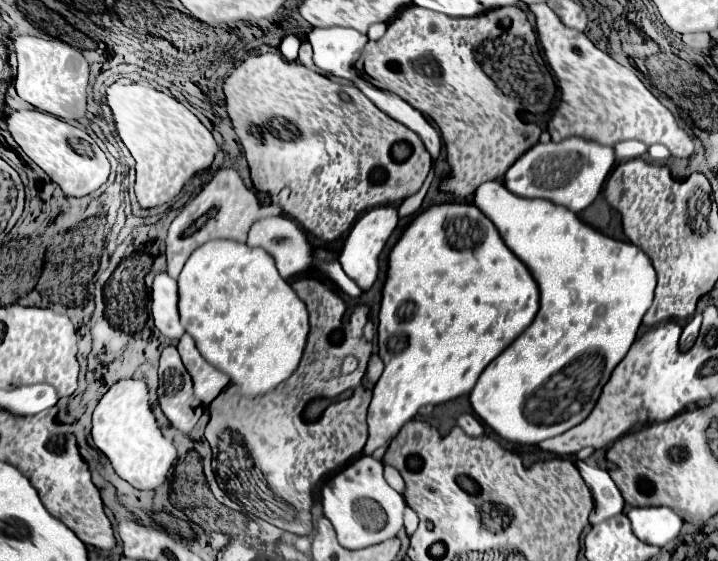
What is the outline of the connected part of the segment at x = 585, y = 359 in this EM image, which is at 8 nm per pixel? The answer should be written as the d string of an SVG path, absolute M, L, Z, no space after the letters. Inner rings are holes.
M483 182L475 190L475 206L481 208L481 212L487 218L493 220L505 246L529 268L533 280L539 286L541 308L539 308L533 324L509 348L505 348L505 352L499 354L487 366L487 370L483 370L475 388L469 394L469 402L471 402L473 412L489 428L493 428L503 440L537 446L541 440L563 434L565 430L569 430L571 426L575 426L587 418L587 414L591 412L591 408L603 388L601 382L605 384L609 380L613 368L623 360L623 356L631 348L631 344L637 336L637 328L641 326L643 314L649 310L649 306L653 302L653 290L657 284L655 270L651 266L651 260L637 246L607 238L598 230L593 230L591 226L583 224L577 218L577 214L573 214L565 206L551 204L549 200L543 200L543 198L515 196L501 182ZM575 360L581 360L581 398L579 398L581 408L579 408L579 412L575 412L575 416L569 416L569 418L553 422L553 424L529 422L523 414L525 400L535 390L543 388L553 374L561 372L565 366L573 364Z

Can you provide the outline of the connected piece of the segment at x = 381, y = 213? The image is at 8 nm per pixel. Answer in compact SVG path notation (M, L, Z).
M377 206L367 210L363 216L357 218L355 226L349 230L341 254L339 254L339 262L345 270L345 274L363 290L369 290L373 286L373 282L377 280L377 272L379 272L379 254L387 242L387 238L391 236L391 232L397 226L397 208L395 206Z

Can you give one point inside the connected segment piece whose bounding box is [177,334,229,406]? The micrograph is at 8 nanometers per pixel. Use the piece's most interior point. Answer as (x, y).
(208, 382)

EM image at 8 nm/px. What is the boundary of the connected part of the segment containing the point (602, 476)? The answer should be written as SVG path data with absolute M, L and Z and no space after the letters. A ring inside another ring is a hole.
M577 460L577 468L585 480L585 484L589 486L593 500L595 500L595 508L589 516L591 524L603 522L619 512L623 512L623 496L619 494L615 482L609 478L609 474L601 468L591 468L587 466L583 460Z

